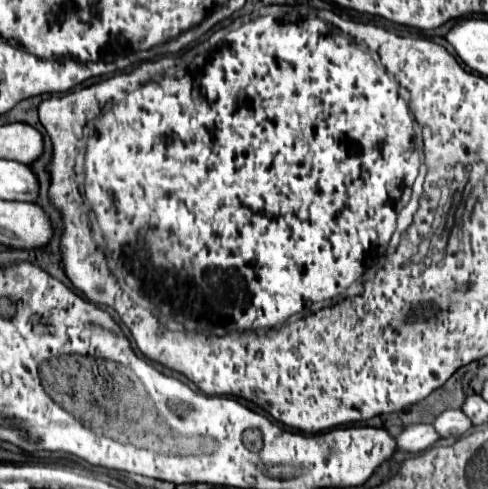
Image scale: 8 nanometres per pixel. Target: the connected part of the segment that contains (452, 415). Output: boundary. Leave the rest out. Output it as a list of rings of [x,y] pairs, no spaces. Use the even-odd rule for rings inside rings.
[[[448,409],[448,411],[442,411],[436,419],[434,419],[434,429],[440,437],[460,437],[464,435],[472,423],[470,419],[460,411],[460,409]]]

